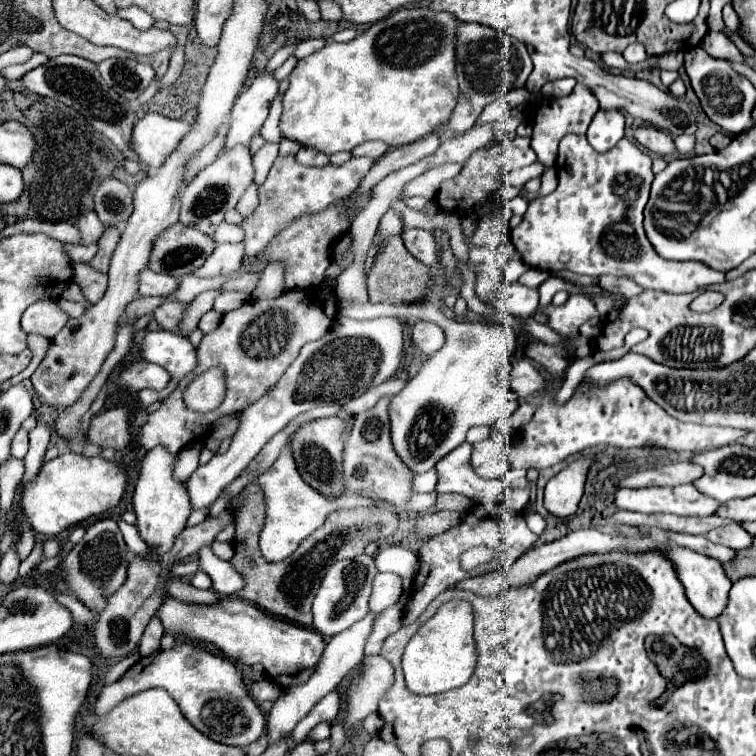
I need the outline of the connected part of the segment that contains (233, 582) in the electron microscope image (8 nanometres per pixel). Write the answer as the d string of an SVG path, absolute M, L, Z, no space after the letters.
M204 544L204 548L200 550L200 570L204 570L212 582L214 582L214 590L222 596L232 596L236 592L240 592L240 588L244 588L244 576L238 574L230 562L224 562L220 558L214 556L212 546Z

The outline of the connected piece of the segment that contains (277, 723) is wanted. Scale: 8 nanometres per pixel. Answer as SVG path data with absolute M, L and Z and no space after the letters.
M368 614L366 618L362 618L360 622L356 622L352 628L340 632L338 636L332 636L332 640L326 644L326 650L320 658L320 664L316 666L314 674L310 676L308 682L300 684L300 686L288 686L282 690L280 698L274 702L270 714L268 714L268 738L270 744L284 740L290 736L290 732L296 728L296 724L314 708L316 702L320 702L328 692L332 692L348 674L352 674L356 670L356 666L362 662L364 658L364 642L372 630L372 622L374 622L374 614Z

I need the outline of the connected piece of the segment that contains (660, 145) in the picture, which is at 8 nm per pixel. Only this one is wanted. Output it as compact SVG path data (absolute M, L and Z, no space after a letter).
M640 124L634 130L634 140L658 156L670 156L676 152L672 136L668 132L660 132L660 128L648 128L648 124Z

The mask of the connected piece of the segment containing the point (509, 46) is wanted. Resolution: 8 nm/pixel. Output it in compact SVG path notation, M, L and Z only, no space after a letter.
M460 24L456 42L456 74L462 96L446 126L456 132L466 132L474 126L484 106L504 96L510 88L524 88L530 72L532 60L522 42L482 24Z

